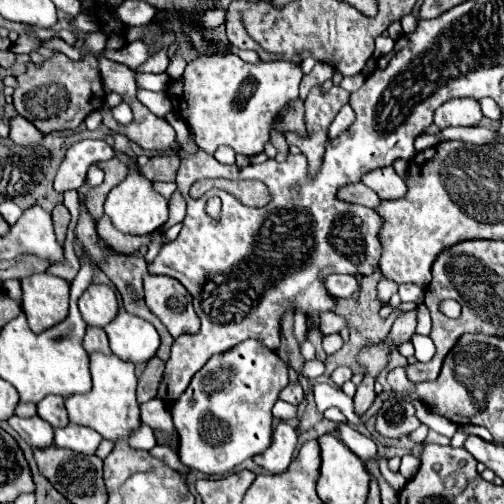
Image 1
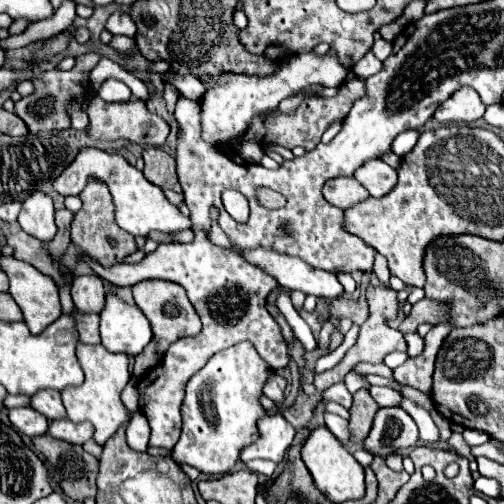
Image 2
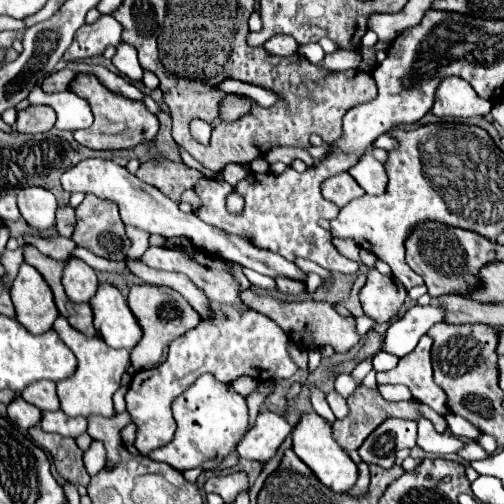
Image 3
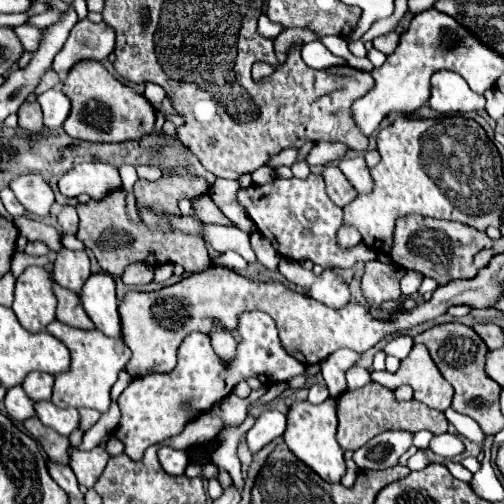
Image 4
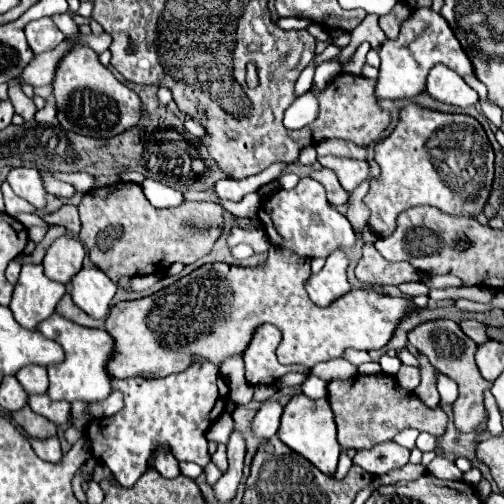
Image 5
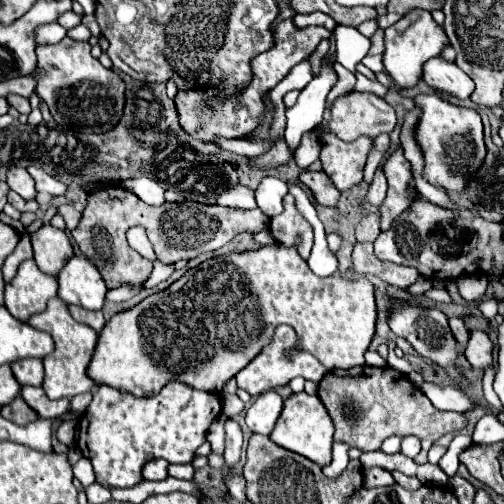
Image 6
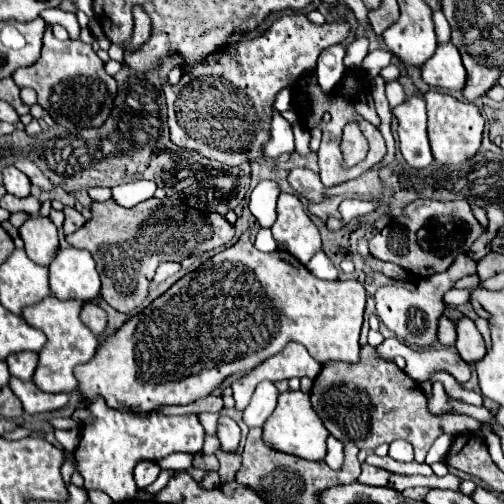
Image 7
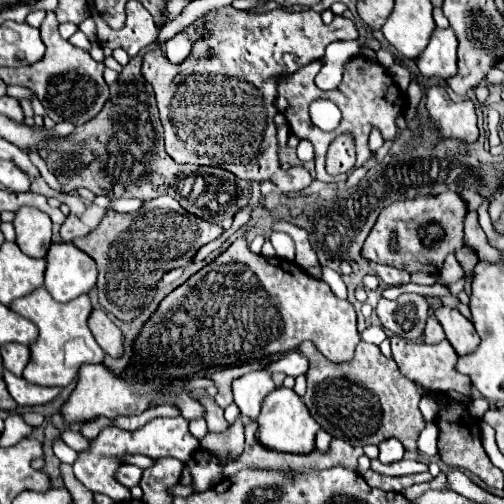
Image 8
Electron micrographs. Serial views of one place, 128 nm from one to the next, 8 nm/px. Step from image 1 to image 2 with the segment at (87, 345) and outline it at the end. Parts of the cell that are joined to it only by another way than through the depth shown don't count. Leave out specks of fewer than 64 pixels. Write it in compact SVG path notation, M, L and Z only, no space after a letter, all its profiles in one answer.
M74 310L72 314L76 322L78 340L84 344L100 344L100 332L98 332L98 314L82 314Z

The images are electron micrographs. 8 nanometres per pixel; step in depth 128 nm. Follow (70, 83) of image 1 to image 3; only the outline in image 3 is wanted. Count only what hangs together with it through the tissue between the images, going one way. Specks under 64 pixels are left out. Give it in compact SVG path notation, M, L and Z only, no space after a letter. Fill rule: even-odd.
M64 68L64 70L54 72L52 76L48 76L48 78L44 80L42 88L44 88L44 92L62 92L62 90L68 88L68 84L72 82L74 76L76 76L76 74L74 74L70 68ZM28 106L26 110L18 112L16 130L24 134L36 134L36 132L48 132L54 128L56 112L48 106Z

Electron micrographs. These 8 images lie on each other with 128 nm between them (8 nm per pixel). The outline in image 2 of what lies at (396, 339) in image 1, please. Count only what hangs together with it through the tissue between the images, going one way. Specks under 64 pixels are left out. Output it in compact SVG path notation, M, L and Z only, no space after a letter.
M424 298L424 300L420 300L412 306L412 312L400 324L400 332L414 332L424 322L440 324L440 322L446 322L446 320L450 320L448 306L444 302Z

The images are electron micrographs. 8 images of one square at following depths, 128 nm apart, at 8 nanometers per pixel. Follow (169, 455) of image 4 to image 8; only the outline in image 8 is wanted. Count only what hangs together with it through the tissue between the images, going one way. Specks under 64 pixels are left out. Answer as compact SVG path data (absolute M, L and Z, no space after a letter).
M122 464L116 472L116 480L126 486L126 488L132 488L140 482L140 476L142 476L142 468L138 466L130 466L130 464Z

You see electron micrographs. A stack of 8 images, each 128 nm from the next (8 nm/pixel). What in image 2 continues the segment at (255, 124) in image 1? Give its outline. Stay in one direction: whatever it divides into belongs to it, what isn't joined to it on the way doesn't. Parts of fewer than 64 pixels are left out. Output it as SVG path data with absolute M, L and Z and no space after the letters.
M328 50L328 54L318 56L314 52L306 52L306 54L292 54L286 60L280 62L280 68L276 74L272 76L244 76L244 74L220 74L220 76L202 76L200 80L208 82L212 88L204 94L204 98L200 100L202 106L202 138L210 144L220 144L220 142L228 142L232 144L234 152L248 164L260 164L264 150L260 144L256 142L244 142L238 144L238 138L246 132L250 120L256 114L262 114L266 110L272 110L280 104L280 100L292 96L294 92L312 86L312 84L320 84L324 88L334 88L340 86L346 76L348 76L348 68L344 68L338 62L336 52Z

